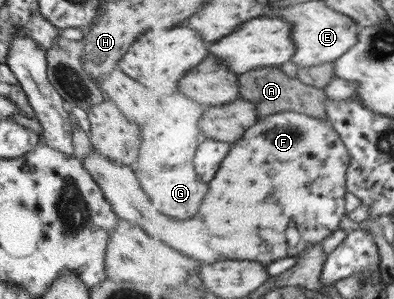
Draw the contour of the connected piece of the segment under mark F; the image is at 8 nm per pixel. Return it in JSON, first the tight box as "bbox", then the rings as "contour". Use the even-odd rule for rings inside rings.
{"bbox":[79,111,348,265],"contour":[[[297,111],[270,115],[261,118],[232,145],[230,158],[226,158],[214,182],[210,182],[210,192],[200,212],[192,220],[184,222],[165,216],[160,206],[150,206],[146,193],[126,165],[111,162],[94,148],[79,160],[88,175],[97,182],[118,219],[138,225],[152,239],[160,236],[168,246],[202,260],[203,264],[243,260],[268,265],[278,259],[304,255],[308,247],[322,243],[339,229],[344,214],[348,214],[347,186],[332,186],[328,192],[328,186],[310,186],[304,176],[310,172],[310,166],[306,164],[322,164],[320,160],[328,160],[332,148],[338,148],[338,156],[334,154],[334,158],[344,156],[346,148],[342,136],[330,118],[320,120]],[[292,222],[300,234],[295,247],[288,246],[287,242],[284,244],[284,232]]]}

